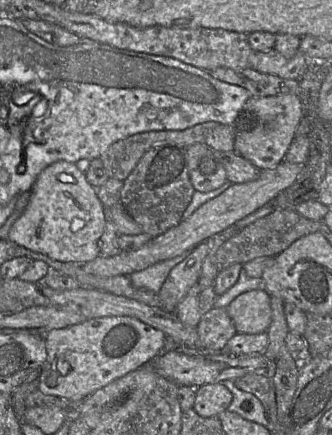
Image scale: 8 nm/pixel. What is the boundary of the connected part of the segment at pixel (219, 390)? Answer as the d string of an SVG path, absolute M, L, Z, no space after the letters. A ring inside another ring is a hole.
M223 383L204 384L195 388L195 412L204 418L218 417L232 402L232 393Z

